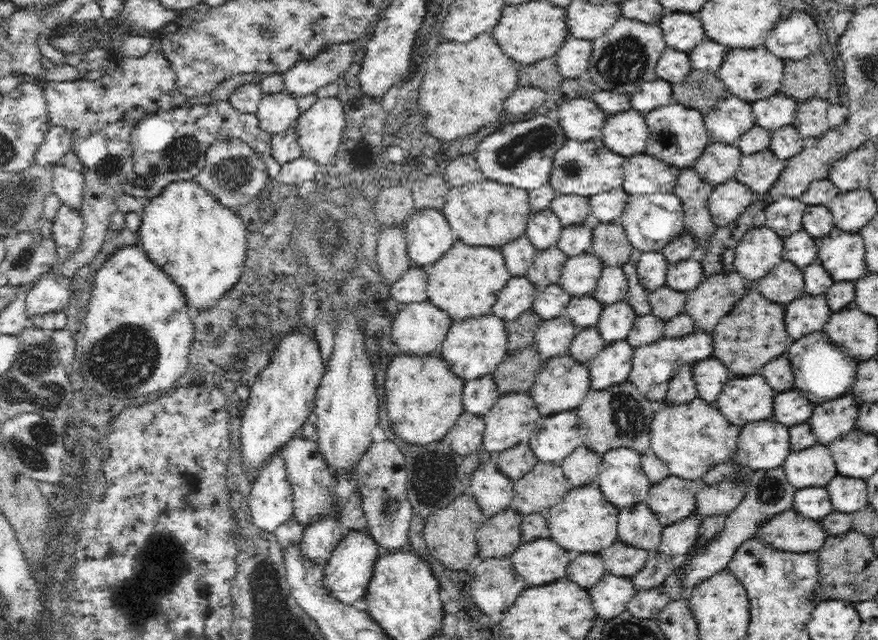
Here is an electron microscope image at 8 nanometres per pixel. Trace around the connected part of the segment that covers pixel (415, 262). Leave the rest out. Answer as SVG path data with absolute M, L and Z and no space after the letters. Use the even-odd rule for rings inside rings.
M441 209L415 211L404 224L412 266L429 269L452 246L454 238Z

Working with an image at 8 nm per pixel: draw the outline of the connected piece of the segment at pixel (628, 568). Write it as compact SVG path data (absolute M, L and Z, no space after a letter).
M618 540L610 548L603 549L601 553L608 574L631 580L635 574L646 568L651 557L651 552L626 545Z

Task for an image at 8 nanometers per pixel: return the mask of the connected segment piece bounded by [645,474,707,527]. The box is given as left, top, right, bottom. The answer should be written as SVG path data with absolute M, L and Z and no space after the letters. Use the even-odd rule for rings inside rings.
M674 475L651 485L649 497L645 500L658 522L667 527L692 515L695 496L707 484L692 482Z

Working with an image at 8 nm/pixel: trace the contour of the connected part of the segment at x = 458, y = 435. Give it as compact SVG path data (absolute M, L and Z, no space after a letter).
M463 412L447 436L451 440L451 448L454 448L454 452L466 456L480 449L484 431L483 417Z

